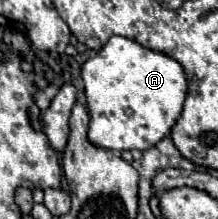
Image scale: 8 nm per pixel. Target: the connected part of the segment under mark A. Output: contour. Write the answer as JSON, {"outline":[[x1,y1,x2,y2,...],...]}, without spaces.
{"outline":[[120,35,110,37,100,53,84,63,82,79,90,113,88,139,112,151,144,151,168,137,188,91,186,73,176,59]]}

